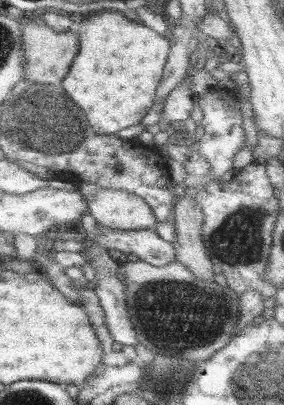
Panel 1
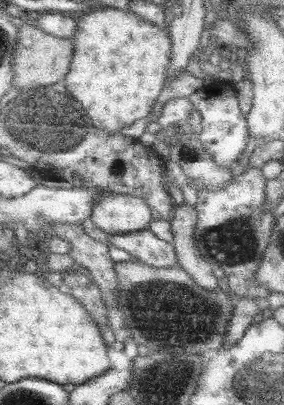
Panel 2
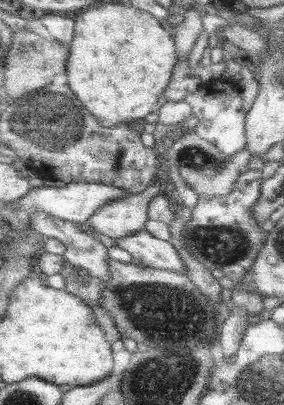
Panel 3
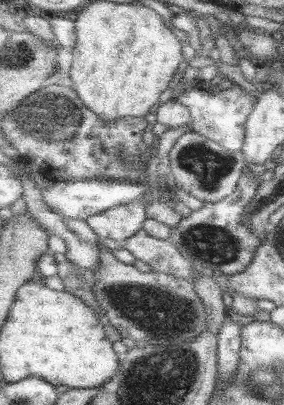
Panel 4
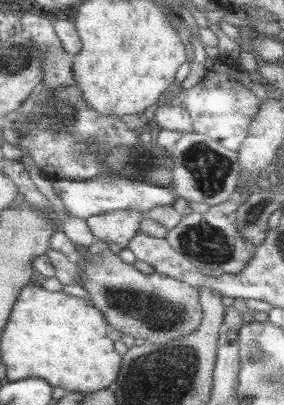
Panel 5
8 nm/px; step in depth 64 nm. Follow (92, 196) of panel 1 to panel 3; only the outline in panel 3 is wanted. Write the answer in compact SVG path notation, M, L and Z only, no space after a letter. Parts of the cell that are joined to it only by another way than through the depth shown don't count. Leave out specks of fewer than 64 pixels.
M151 186L141 194L121 198L121 202L111 202L111 206L103 208L95 214L95 218L91 218L89 226L95 228L97 234L111 240L135 236L147 228L147 222L151 220L149 210L155 196L159 196L159 188Z

